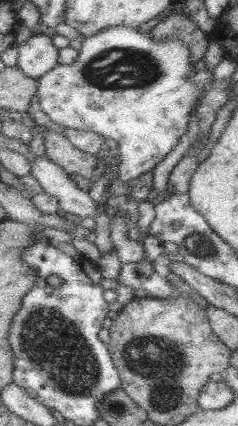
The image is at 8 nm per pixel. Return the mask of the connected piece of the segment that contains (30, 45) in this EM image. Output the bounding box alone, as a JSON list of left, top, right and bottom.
[18,32,61,78]

